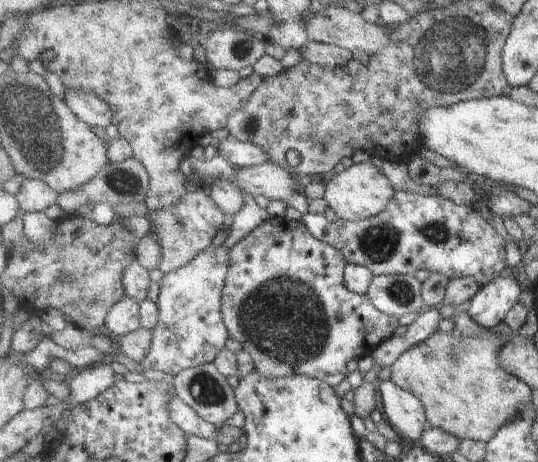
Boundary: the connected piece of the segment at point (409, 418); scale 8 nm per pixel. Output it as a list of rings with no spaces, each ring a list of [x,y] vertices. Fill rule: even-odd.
[[[391,379],[380,381],[378,392],[381,409],[386,414],[386,422],[400,436],[405,436],[417,444],[425,430],[432,427],[427,420],[424,402],[421,402],[416,394],[397,386]]]

